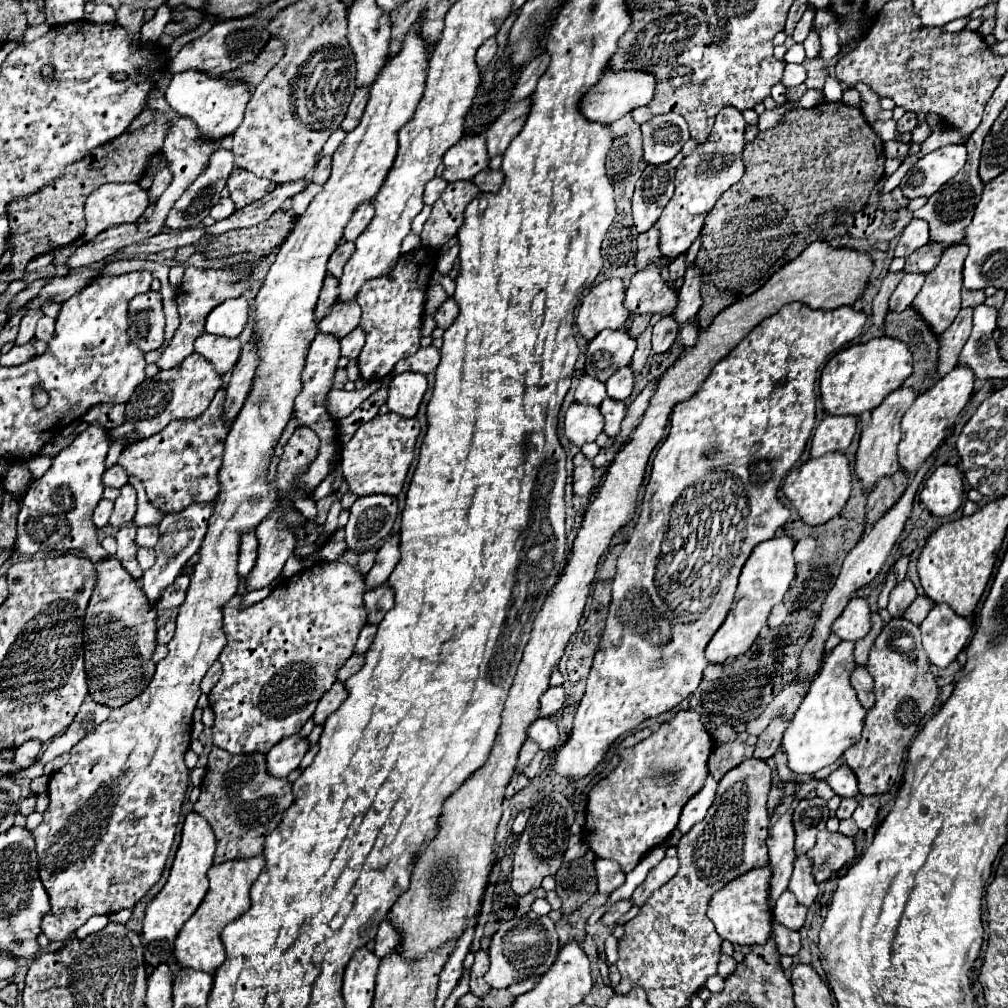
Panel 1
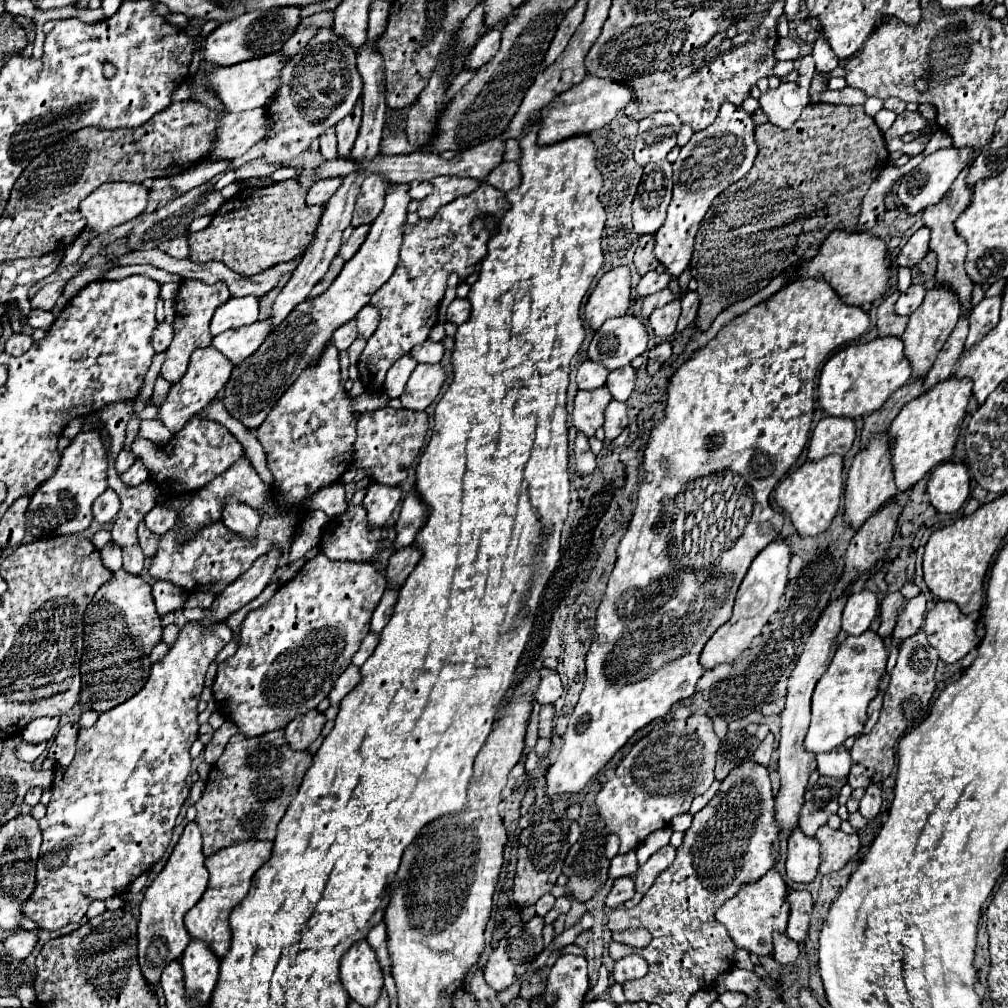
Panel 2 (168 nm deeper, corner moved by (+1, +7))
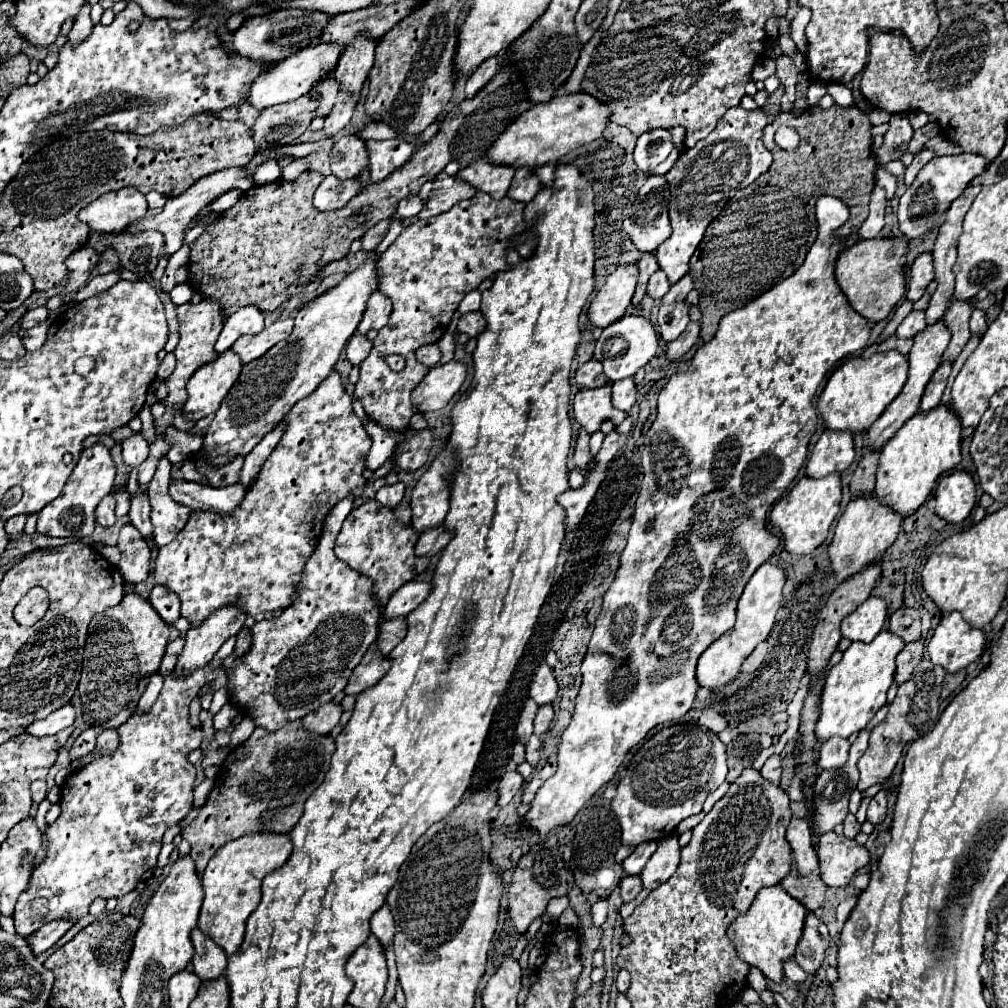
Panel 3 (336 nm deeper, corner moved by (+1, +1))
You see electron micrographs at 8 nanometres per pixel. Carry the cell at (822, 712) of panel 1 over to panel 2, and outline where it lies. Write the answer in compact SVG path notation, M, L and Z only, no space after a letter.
M866 631L858 637L848 637L828 665L826 673L820 677L812 695L812 723L804 739L804 747L810 753L832 751L840 747L848 737L856 737L864 729L868 703L878 695L878 685L886 673L888 649L884 639L876 631Z

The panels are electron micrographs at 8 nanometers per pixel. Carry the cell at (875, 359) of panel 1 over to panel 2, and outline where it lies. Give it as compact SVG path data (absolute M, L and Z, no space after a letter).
M878 337L862 345L850 345L832 355L820 373L818 403L832 417L862 417L874 413L884 401L910 379L910 363L904 357L904 343L900 337Z

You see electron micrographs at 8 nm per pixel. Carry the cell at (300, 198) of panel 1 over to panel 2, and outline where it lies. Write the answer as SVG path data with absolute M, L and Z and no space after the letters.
M332 177L332 179L320 179L316 181L306 197L308 205L326 205L326 201L334 195L334 191L338 189L338 185L342 185L340 177Z

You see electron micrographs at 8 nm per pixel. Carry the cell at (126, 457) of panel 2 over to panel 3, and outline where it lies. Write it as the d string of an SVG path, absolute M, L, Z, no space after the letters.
M140 433L122 443L122 457L128 467L138 467L148 457L148 443L142 439Z

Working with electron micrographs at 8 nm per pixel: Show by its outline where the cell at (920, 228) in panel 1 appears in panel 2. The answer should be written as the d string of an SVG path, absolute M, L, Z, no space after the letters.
M920 227L920 229L910 237L910 241L902 247L902 251L900 251L896 263L898 263L900 267L908 267L908 269L912 269L914 265L918 265L918 263L926 257L926 253L930 251L928 241L930 241L930 229Z

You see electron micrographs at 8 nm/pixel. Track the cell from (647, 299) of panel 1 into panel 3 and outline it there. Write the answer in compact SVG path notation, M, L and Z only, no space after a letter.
M656 271L656 273L650 277L650 281L648 281L648 291L646 291L646 295L658 301L658 299L662 299L662 295L666 295L668 289L670 289L670 283L668 283L666 275L664 275L662 271Z

